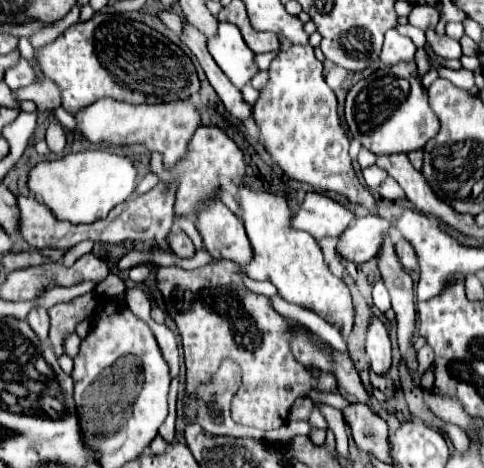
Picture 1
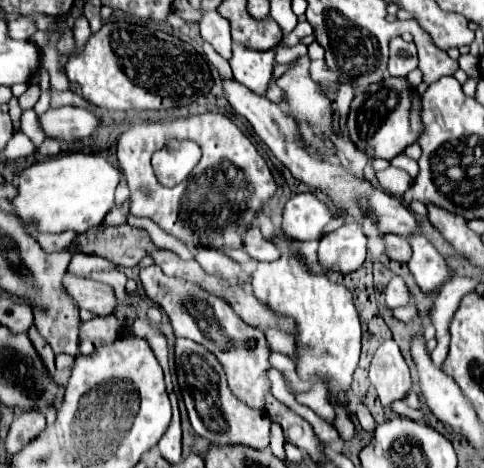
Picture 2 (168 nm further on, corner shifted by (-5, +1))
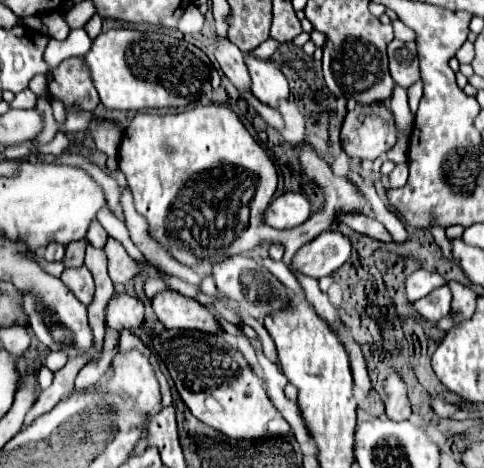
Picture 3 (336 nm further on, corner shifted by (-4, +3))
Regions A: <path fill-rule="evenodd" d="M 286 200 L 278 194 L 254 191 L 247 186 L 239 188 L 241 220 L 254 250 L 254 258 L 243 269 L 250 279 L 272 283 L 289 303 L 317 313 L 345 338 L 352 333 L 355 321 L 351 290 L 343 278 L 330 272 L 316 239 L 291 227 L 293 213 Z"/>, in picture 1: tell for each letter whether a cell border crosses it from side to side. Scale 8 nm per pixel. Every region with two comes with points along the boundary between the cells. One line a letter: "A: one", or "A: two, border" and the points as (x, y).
A: one

